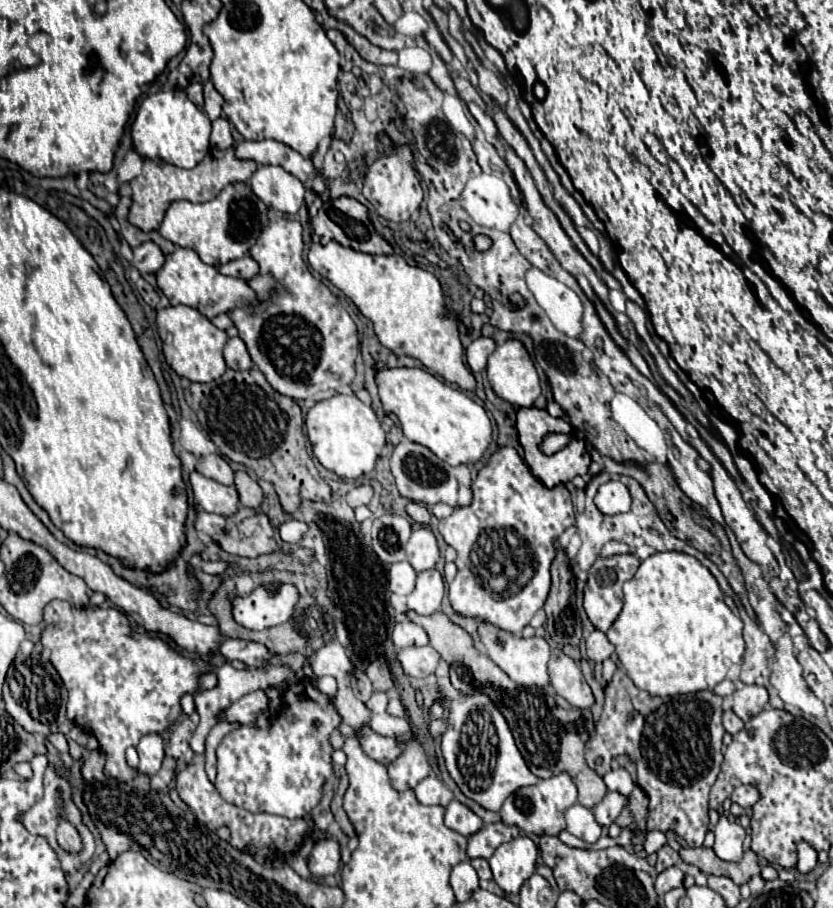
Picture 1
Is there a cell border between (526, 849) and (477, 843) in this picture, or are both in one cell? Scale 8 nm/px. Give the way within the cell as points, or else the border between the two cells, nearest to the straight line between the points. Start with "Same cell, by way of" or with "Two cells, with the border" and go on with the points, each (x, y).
Two cells, with the border (488, 859), (494, 855), (496, 848), (499, 848), (506, 842), (511, 842), (514, 838), (521, 835)

